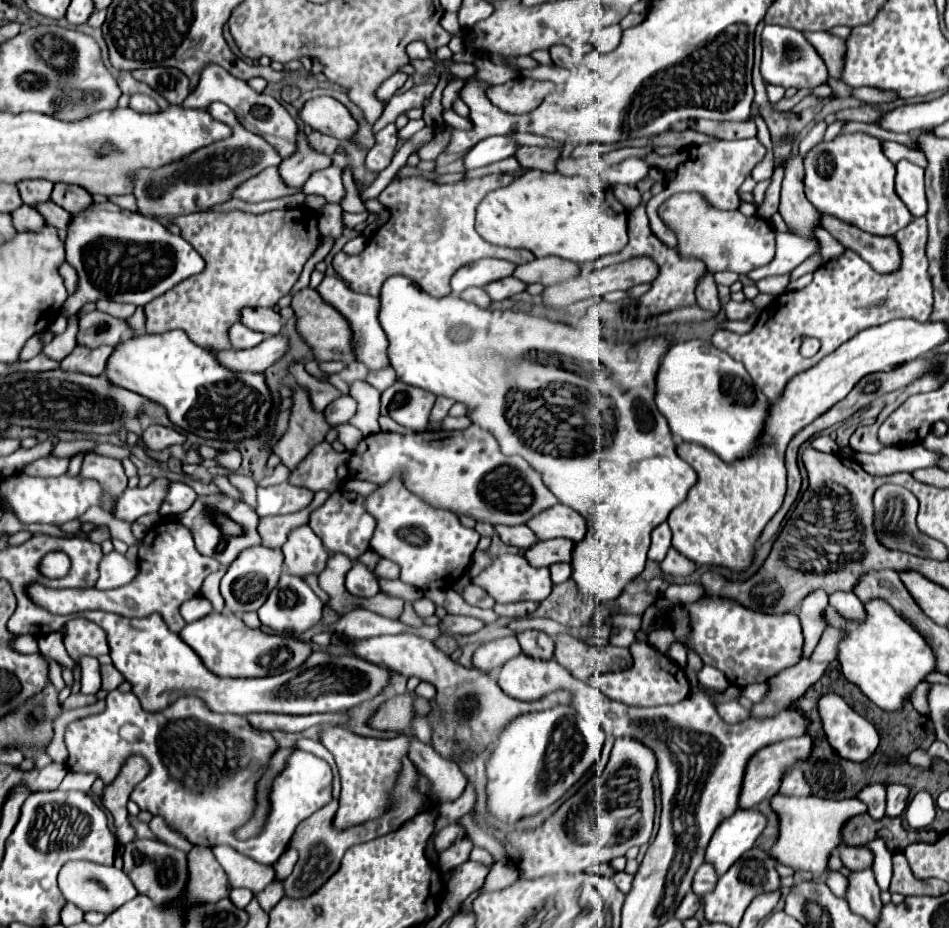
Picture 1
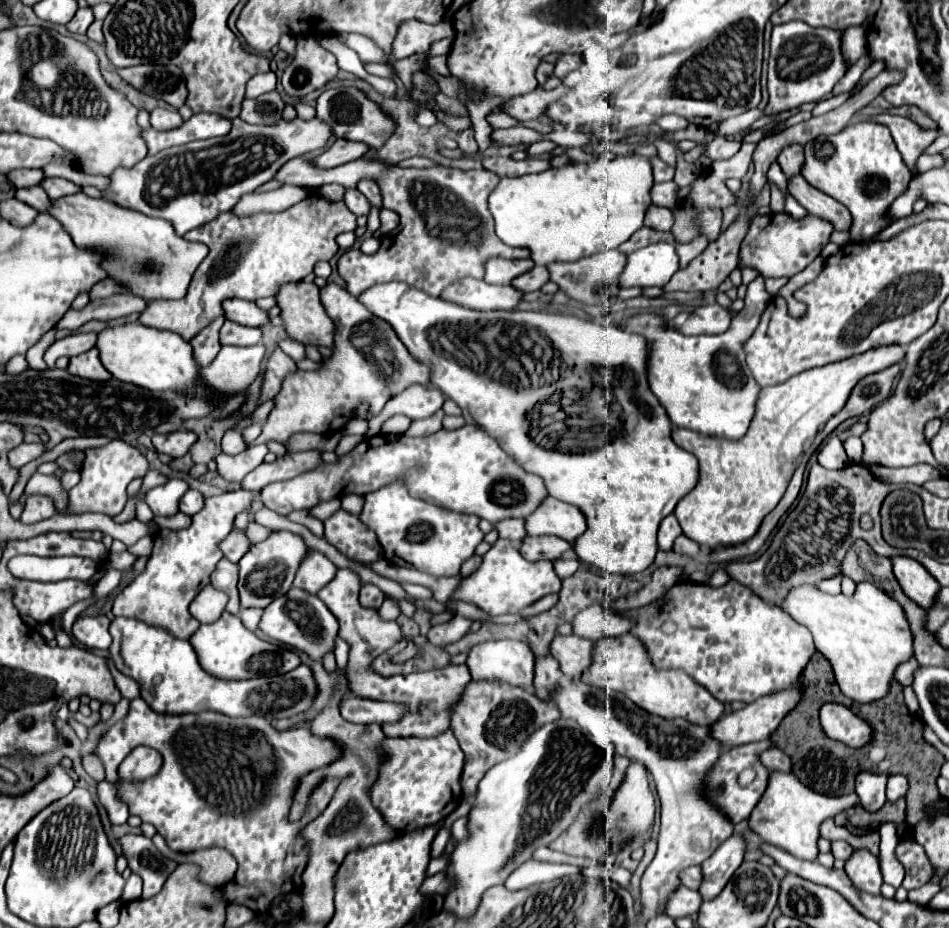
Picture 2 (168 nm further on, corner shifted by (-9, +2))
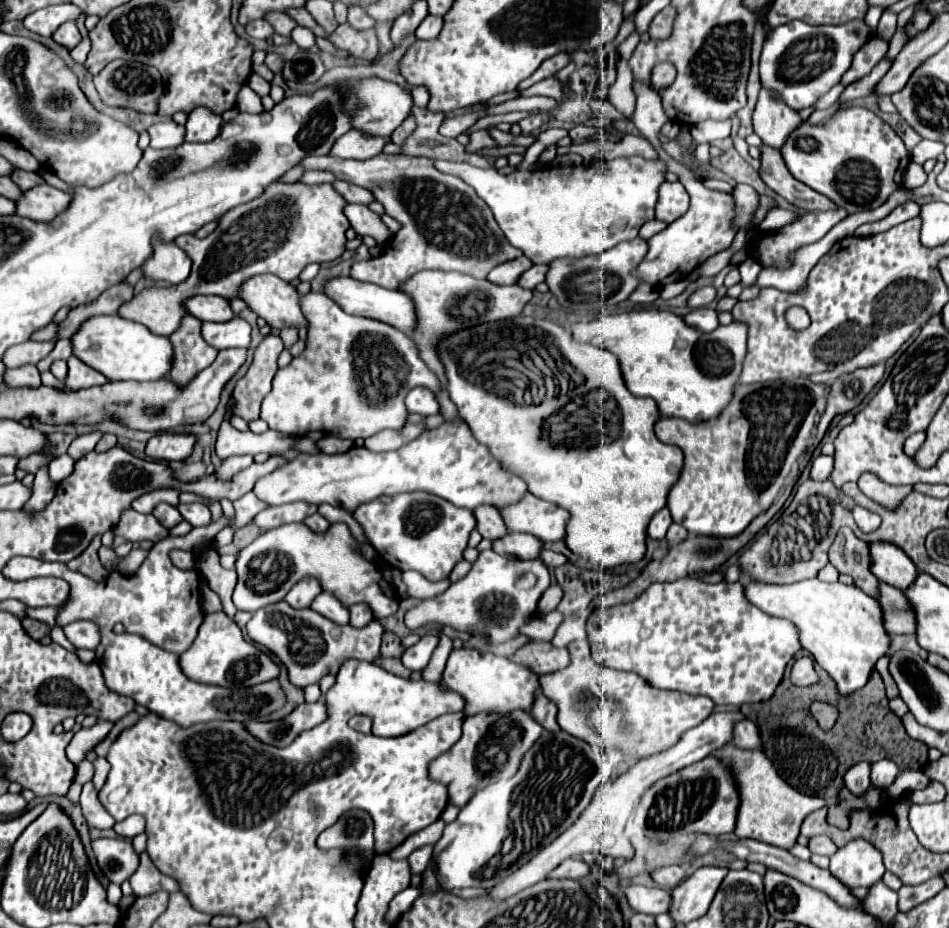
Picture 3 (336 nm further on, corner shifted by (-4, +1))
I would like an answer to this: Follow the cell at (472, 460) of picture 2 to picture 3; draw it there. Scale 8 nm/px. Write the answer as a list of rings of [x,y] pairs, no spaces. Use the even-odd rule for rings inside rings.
[[[464,421],[444,423],[436,429],[424,431],[418,439],[402,445],[396,451],[372,453],[364,447],[352,447],[338,455],[308,455],[302,453],[288,465],[276,469],[274,473],[262,477],[254,485],[254,493],[268,507],[306,501],[306,503],[330,503],[348,513],[354,513],[358,505],[374,501],[382,495],[426,491],[438,495],[458,507],[474,511],[480,505],[492,505],[504,509],[528,491],[522,477],[508,473],[486,449],[478,443]]]

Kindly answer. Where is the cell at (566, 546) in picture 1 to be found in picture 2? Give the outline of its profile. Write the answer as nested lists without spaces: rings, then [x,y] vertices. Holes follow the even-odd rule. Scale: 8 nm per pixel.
[[[525,536],[519,552],[525,560],[557,560],[571,550],[571,544],[557,536]]]

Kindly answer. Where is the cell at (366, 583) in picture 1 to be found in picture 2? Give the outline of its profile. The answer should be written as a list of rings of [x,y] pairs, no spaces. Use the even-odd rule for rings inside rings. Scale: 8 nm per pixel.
[[[363,584],[361,586],[361,596],[359,596],[361,606],[377,610],[383,604],[383,600],[385,600],[385,594],[377,586],[373,586],[373,584]]]

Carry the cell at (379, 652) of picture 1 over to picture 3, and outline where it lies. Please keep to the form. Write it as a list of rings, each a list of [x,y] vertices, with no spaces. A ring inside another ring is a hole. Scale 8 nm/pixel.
[[[516,709],[508,715],[478,713],[466,717],[462,725],[462,737],[446,755],[432,761],[430,777],[448,787],[452,805],[464,807],[472,799],[472,795],[482,787],[498,779],[512,777],[524,753],[534,745],[534,741],[540,737],[542,731],[544,727],[528,711],[522,709]]]

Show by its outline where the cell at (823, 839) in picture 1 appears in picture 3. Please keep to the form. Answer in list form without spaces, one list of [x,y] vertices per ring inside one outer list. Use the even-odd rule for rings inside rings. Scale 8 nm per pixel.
[[[728,743],[724,749],[716,751],[716,757],[720,759],[724,757],[724,761],[732,767],[732,773],[736,775],[736,783],[740,787],[740,809],[738,809],[738,821],[734,829],[734,833],[740,839],[746,837],[746,839],[764,841],[768,845],[776,845],[782,849],[792,849],[800,835],[800,825],[804,817],[808,817],[812,811],[826,805],[826,801],[820,797],[808,797],[792,789],[776,773],[768,757],[760,751],[742,751],[742,749],[736,749],[732,743]]]

